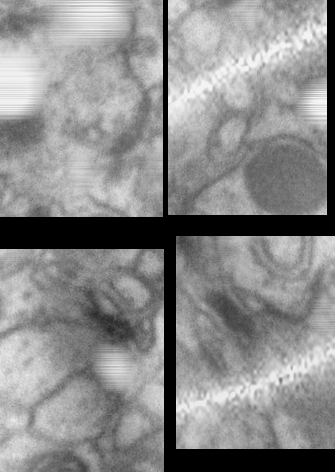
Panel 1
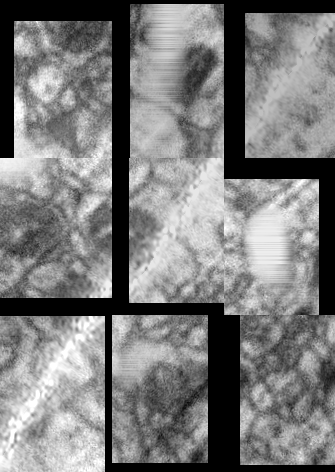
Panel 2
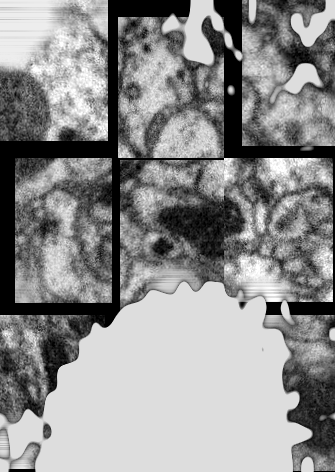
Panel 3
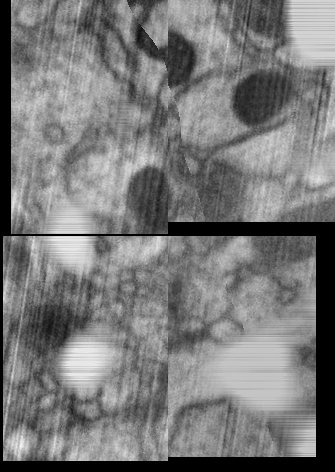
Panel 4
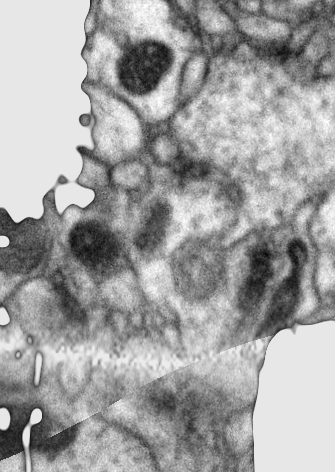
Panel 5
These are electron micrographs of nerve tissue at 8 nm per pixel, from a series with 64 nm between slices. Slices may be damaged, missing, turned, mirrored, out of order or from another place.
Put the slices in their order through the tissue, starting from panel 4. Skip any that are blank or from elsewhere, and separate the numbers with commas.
4, 5, 2, 1, 3

